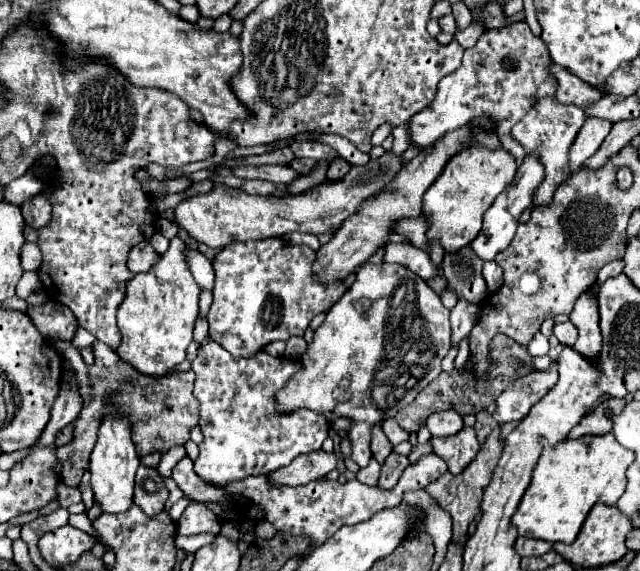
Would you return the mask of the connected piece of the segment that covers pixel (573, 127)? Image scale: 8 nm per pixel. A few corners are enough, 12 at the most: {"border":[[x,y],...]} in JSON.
{"border":[[556,98],[538,100],[514,140],[546,168],[534,206],[550,204],[572,174],[568,150],[586,116]]}

